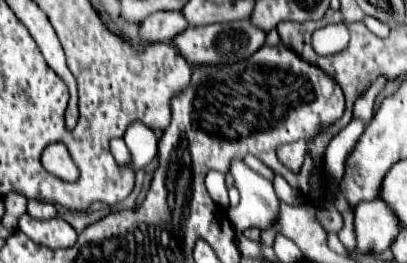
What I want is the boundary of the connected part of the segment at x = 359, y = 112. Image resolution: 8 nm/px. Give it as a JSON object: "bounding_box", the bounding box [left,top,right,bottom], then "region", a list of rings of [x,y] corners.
{"bounding_box":[353,78,387,124],"region":[[[377,78],[377,82],[355,102],[355,108],[353,108],[353,116],[355,116],[355,118],[361,118],[365,124],[373,118],[375,98],[377,98],[377,94],[385,88],[385,84],[387,84],[387,78]]]}

